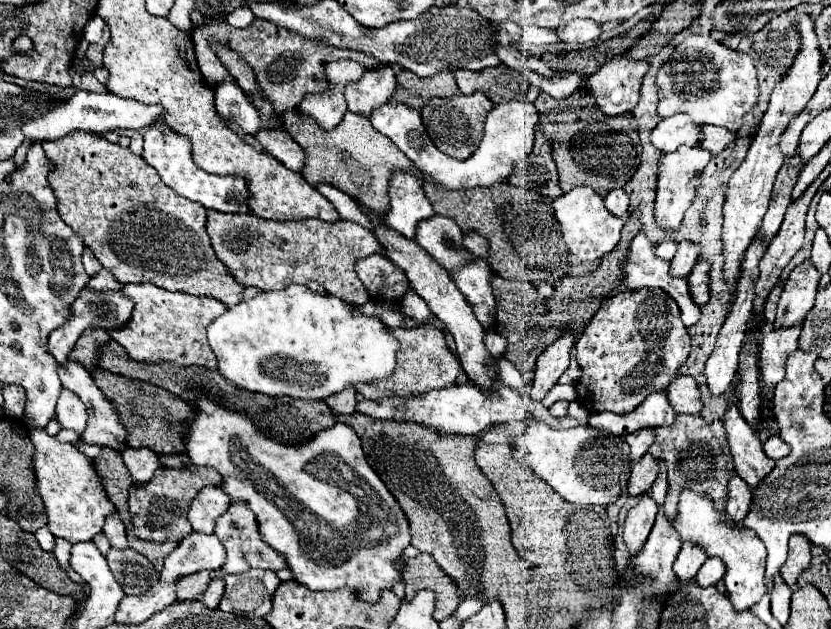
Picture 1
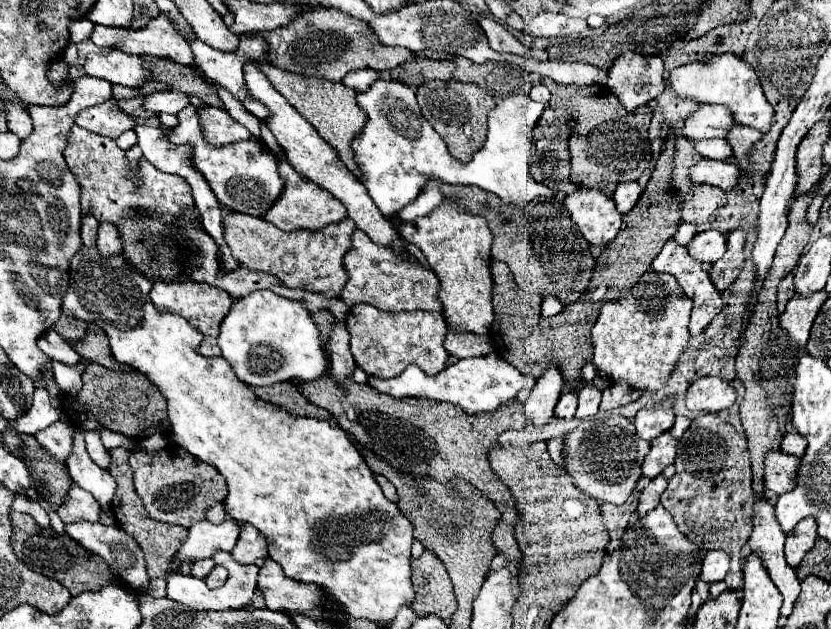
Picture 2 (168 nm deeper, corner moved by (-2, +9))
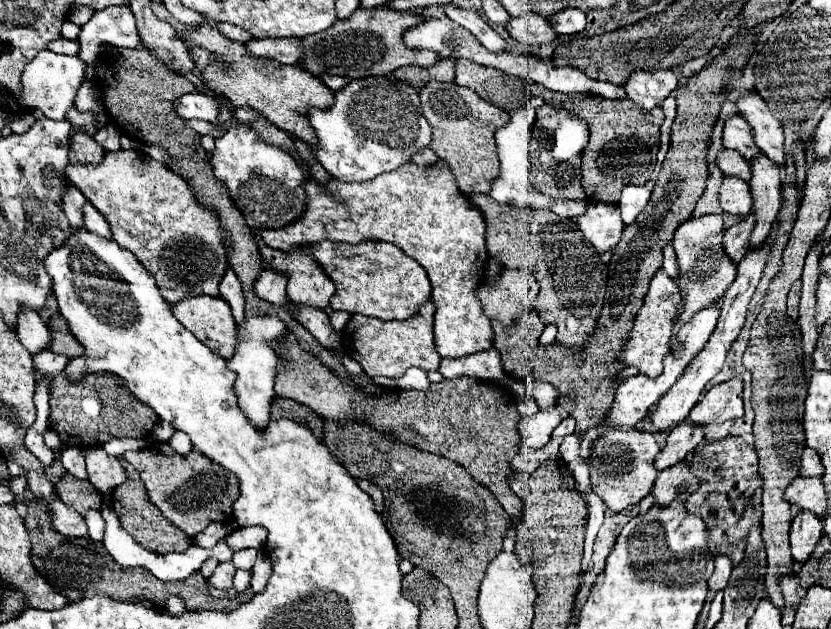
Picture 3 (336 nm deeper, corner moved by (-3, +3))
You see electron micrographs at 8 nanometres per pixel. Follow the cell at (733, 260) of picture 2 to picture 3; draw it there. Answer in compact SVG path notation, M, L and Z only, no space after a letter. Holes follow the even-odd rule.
M758 152L750 160L750 192L752 192L752 214L756 218L754 230L748 240L748 250L758 250L770 230L772 222L776 220L776 212L780 206L780 176L778 176L778 164L772 162L764 152Z

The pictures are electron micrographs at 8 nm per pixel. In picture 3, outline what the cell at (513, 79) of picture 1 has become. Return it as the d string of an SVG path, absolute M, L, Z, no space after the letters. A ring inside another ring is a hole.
M456 60L456 84L474 90L480 98L506 112L526 106L532 98L528 80L468 60Z

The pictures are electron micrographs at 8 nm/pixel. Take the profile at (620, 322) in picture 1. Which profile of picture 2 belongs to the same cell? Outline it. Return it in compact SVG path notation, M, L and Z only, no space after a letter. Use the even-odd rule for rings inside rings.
M649 270L641 276L641 280L627 292L619 302L607 302L599 314L599 320L593 326L593 364L597 370L609 374L613 382L627 382L631 388L639 390L659 390L665 386L667 378L671 376L679 356L685 352L689 342L689 312L691 300L679 288L677 280L671 274L661 274Z

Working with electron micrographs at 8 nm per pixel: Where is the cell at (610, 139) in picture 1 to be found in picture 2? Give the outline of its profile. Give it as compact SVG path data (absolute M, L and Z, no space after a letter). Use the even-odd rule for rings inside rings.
M549 82L547 86L551 90L549 106L565 108L575 118L573 136L569 140L571 182L613 196L621 180L639 180L651 162L651 144L647 132L653 118L653 108L643 106L637 112L627 112L625 108L621 108L619 98L613 96L607 86L599 84L559 86L555 82Z

